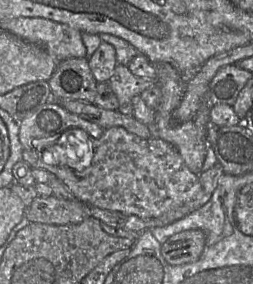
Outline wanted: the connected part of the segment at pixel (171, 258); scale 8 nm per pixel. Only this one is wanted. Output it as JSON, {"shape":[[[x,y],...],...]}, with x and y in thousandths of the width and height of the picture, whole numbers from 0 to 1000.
{"shape":[[[759,806],[680,827],[636,866],[636,894],[672,933],[727,933],[779,919],[806,880],[814,827],[791,806]]]}

